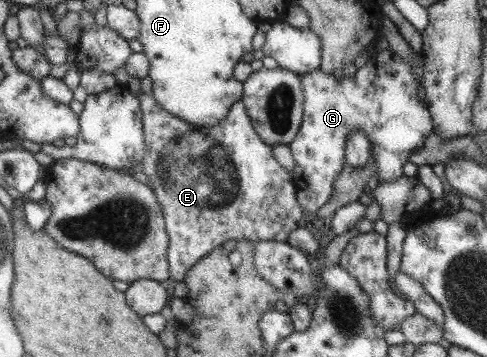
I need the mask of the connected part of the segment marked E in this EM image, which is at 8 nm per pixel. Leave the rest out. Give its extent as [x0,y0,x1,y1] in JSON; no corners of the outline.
[138,93,304,282]

